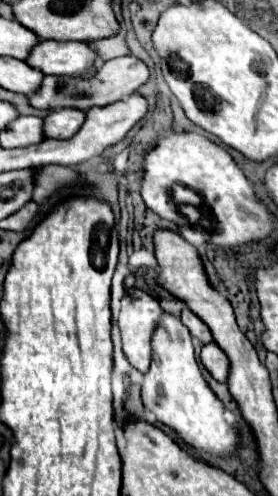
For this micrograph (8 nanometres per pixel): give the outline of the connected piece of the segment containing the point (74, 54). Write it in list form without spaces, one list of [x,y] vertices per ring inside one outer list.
[[[40,41],[26,61],[46,75],[80,77],[84,71],[96,65],[96,59],[98,51],[92,49],[88,43]]]

